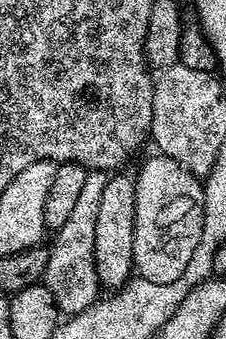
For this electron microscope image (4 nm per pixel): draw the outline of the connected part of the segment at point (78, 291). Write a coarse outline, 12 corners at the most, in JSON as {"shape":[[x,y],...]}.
{"shape":[[89,171],[48,246],[43,284],[62,314],[99,300],[95,218],[106,174]]}

